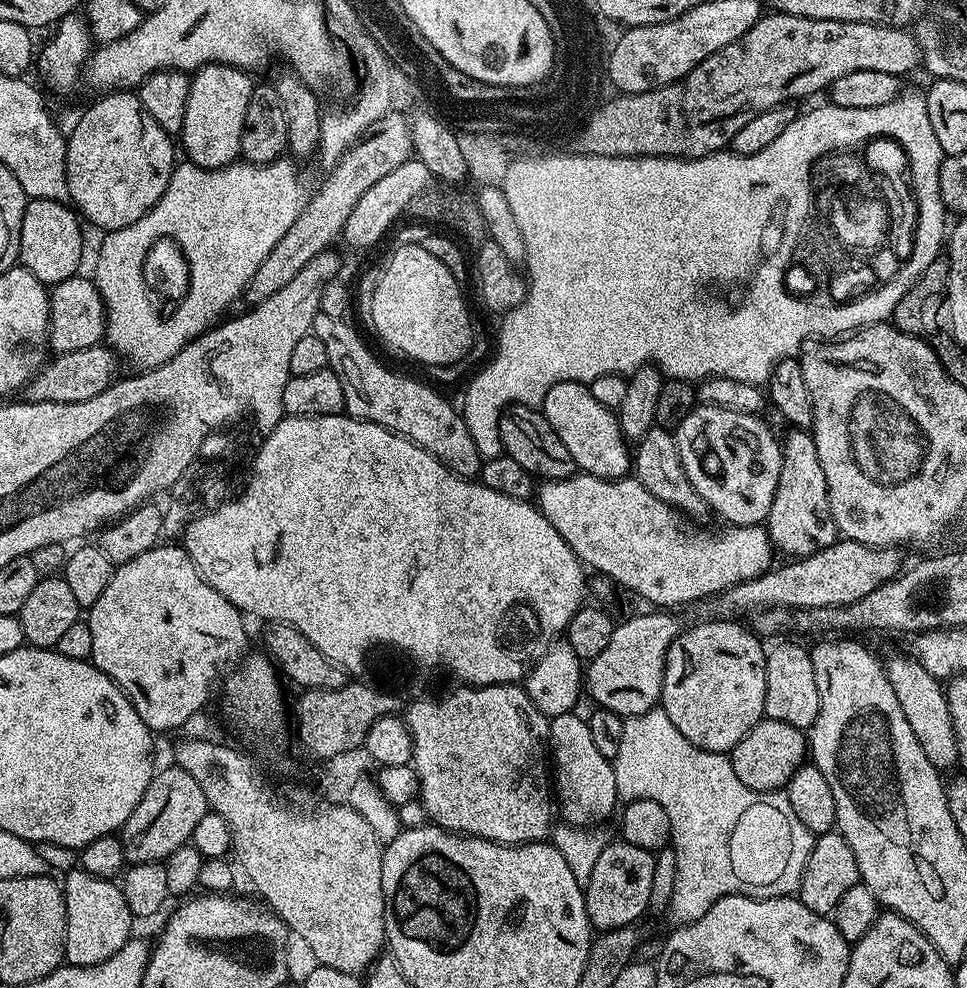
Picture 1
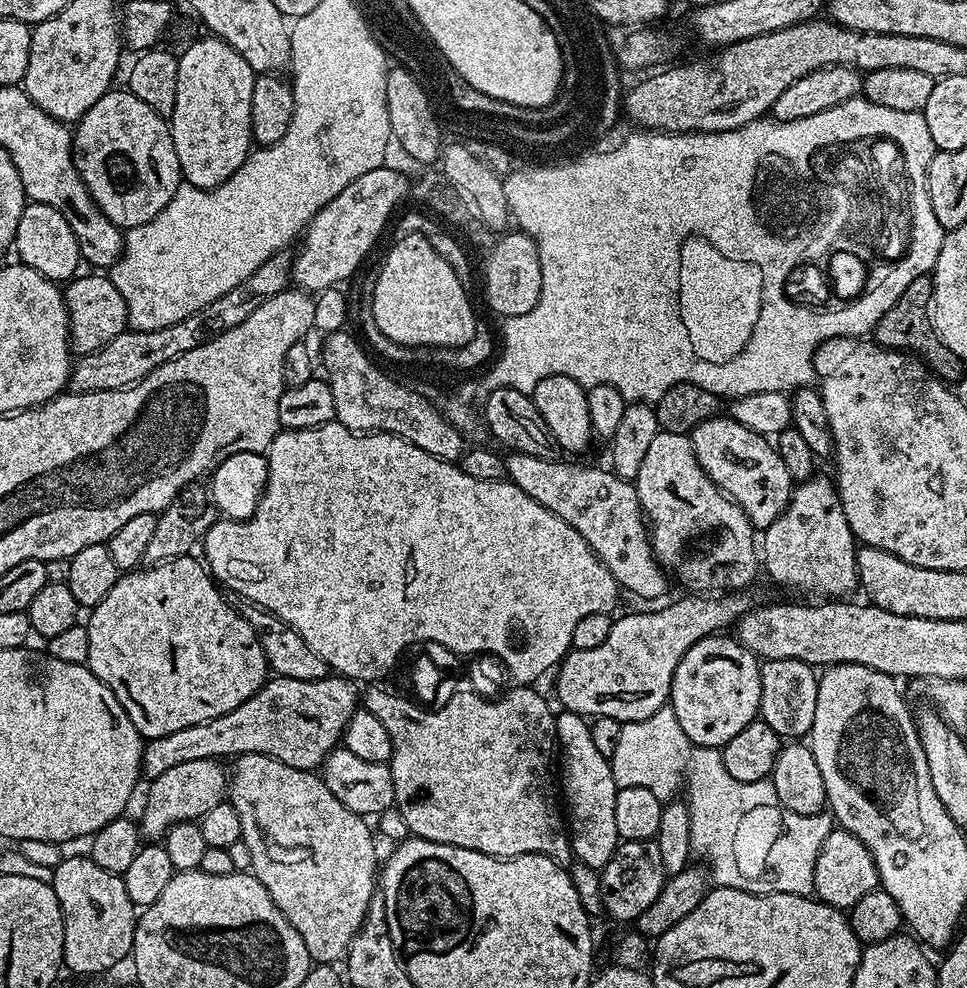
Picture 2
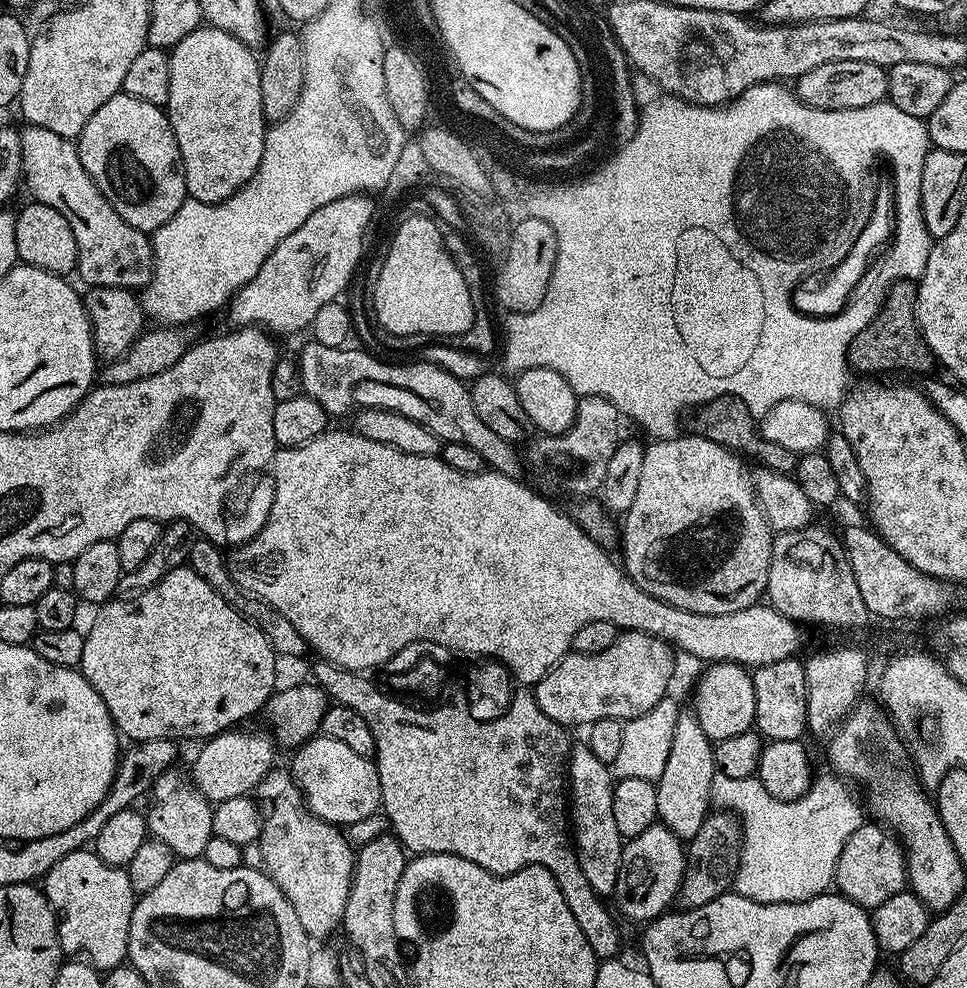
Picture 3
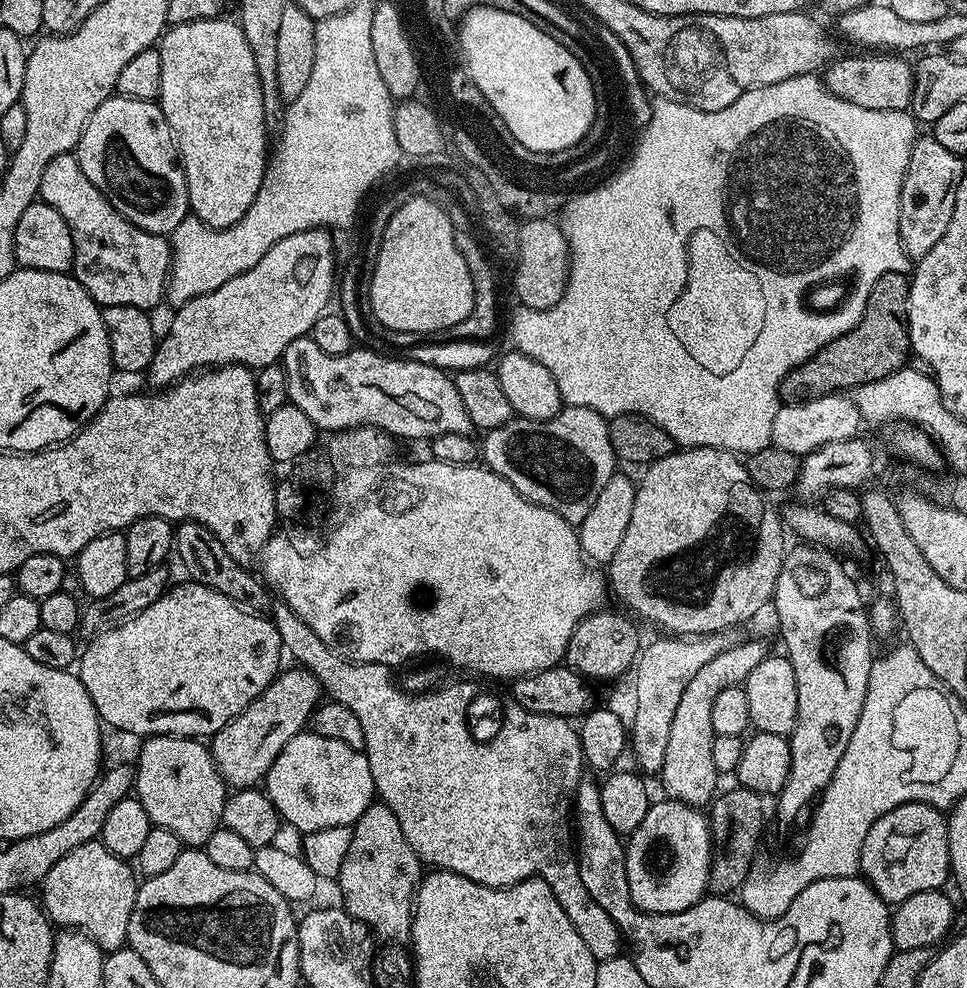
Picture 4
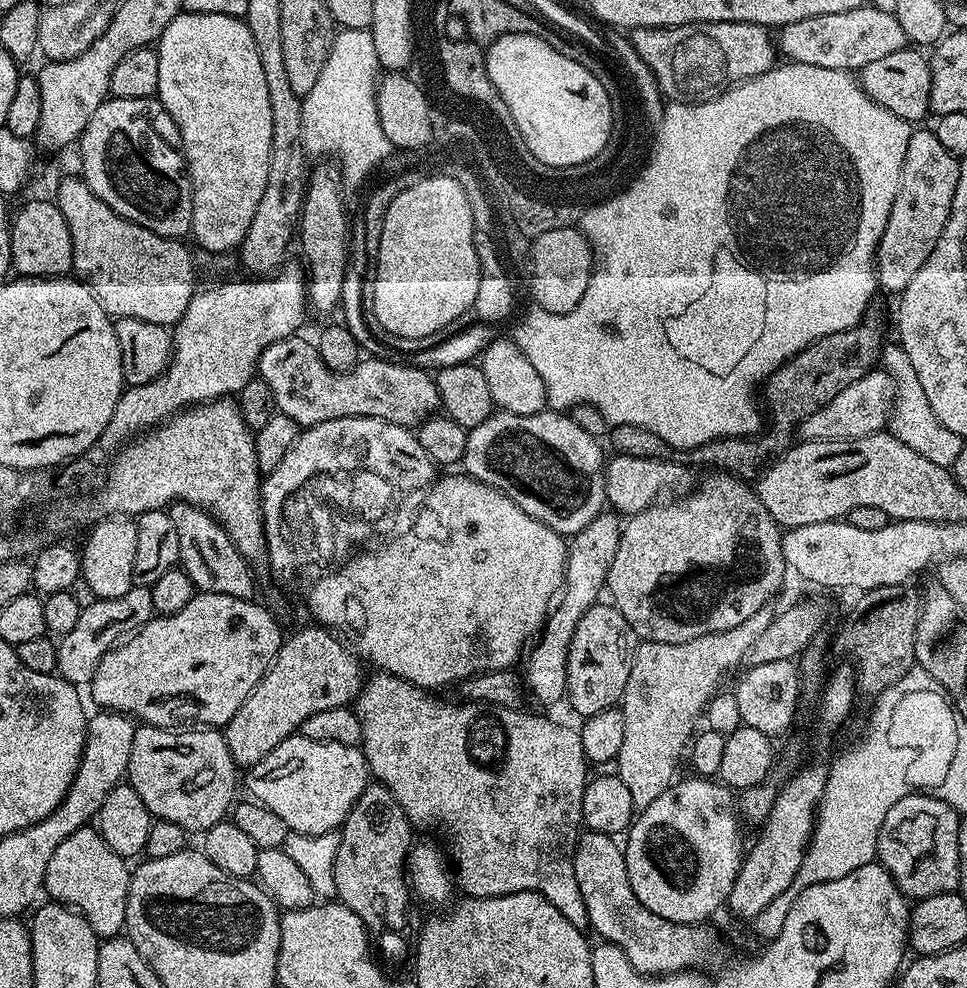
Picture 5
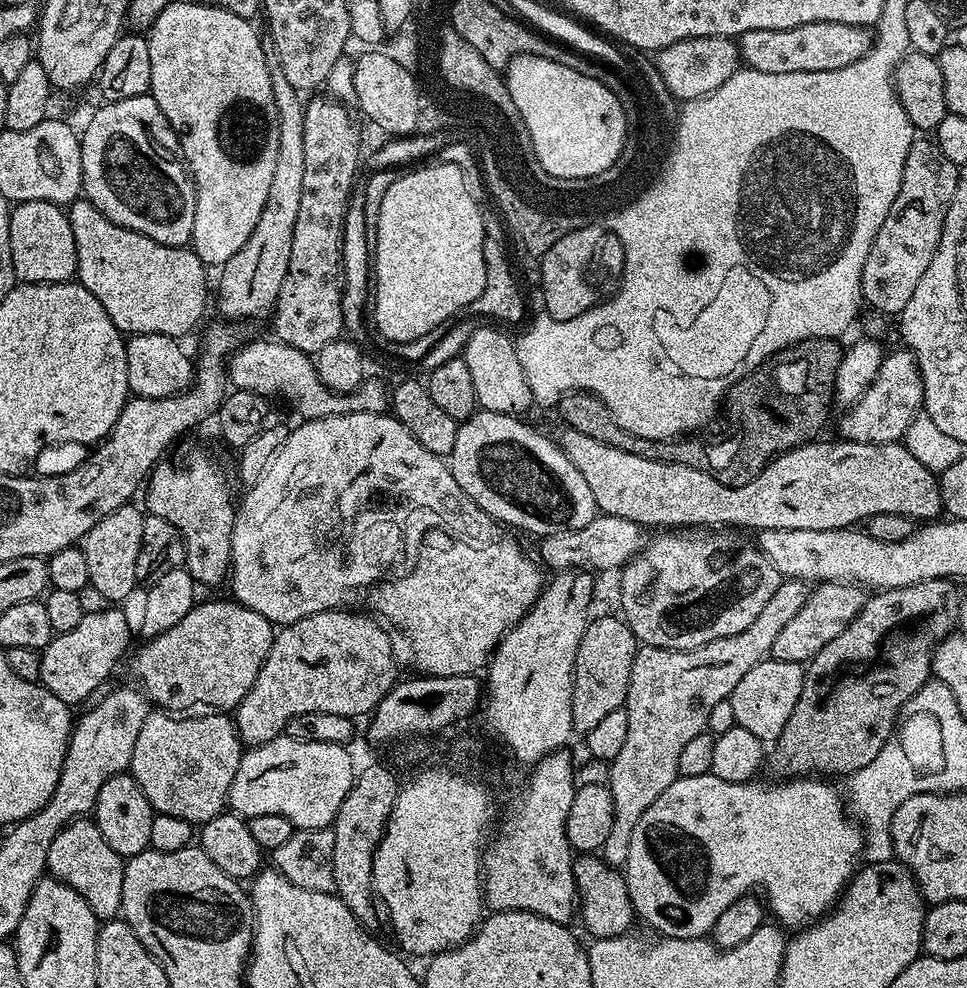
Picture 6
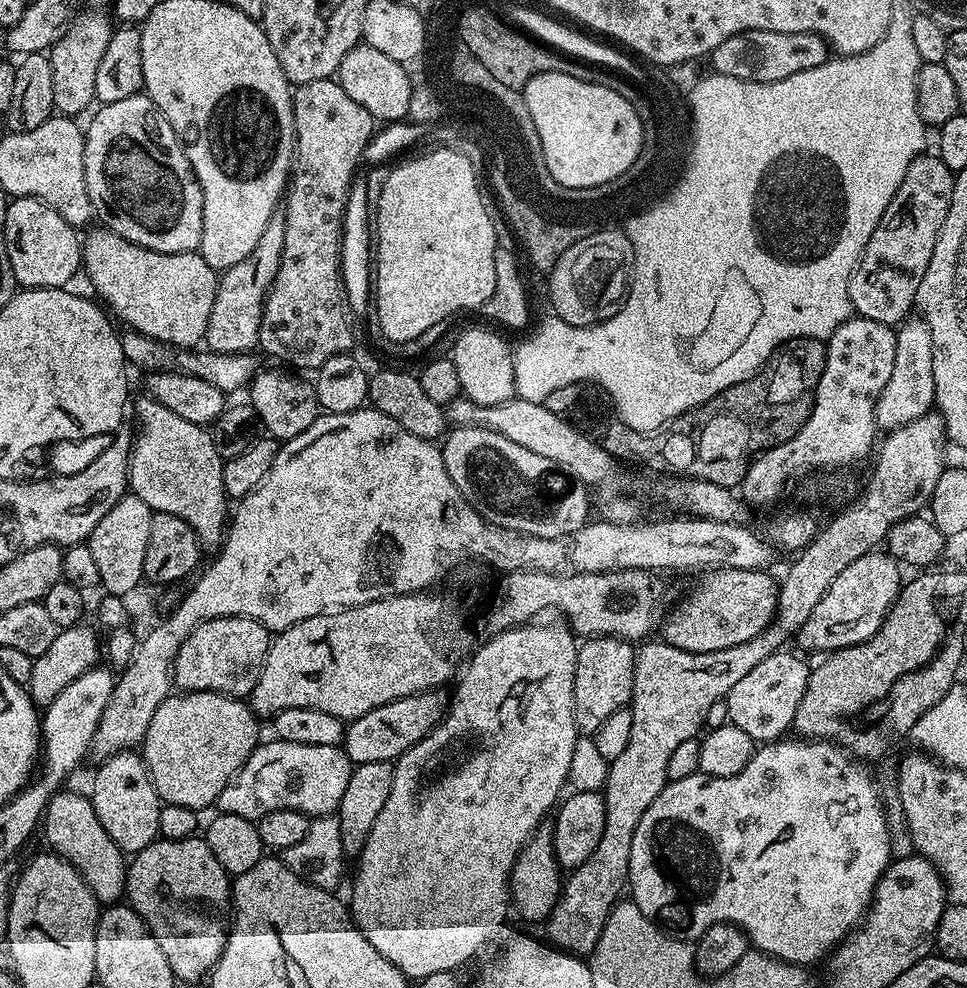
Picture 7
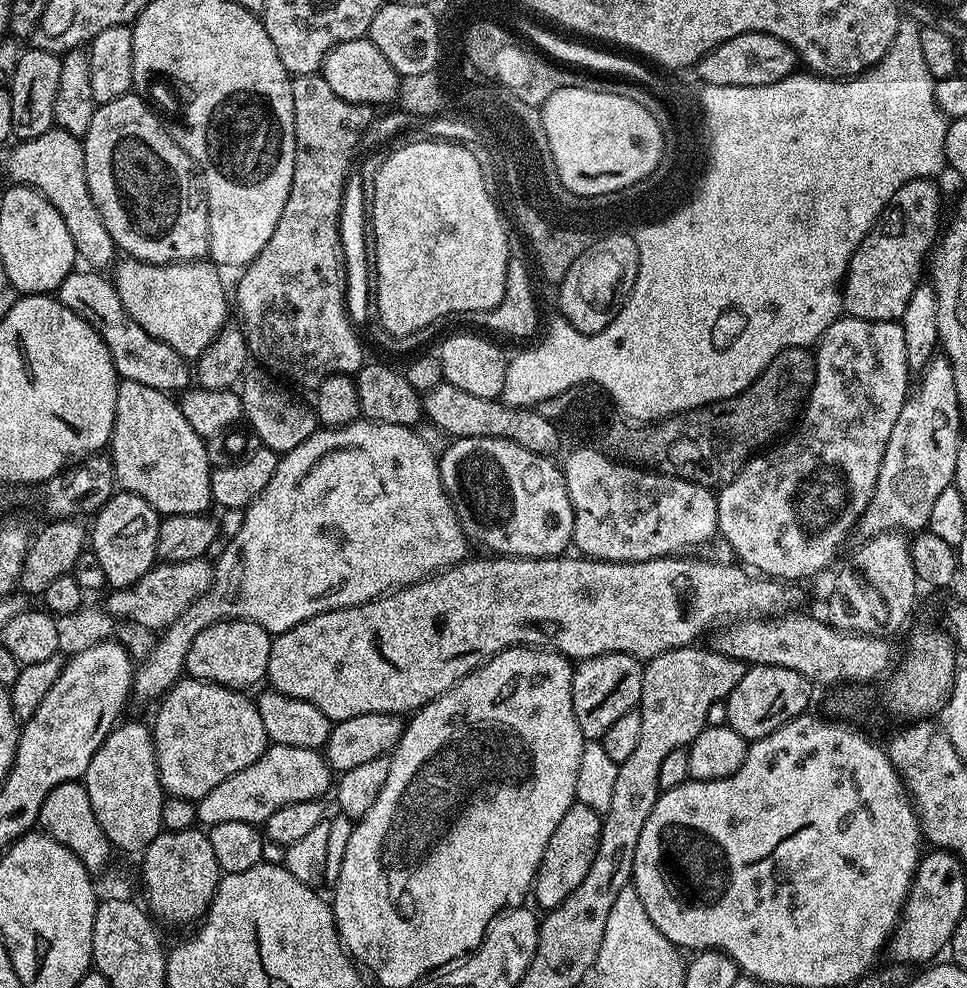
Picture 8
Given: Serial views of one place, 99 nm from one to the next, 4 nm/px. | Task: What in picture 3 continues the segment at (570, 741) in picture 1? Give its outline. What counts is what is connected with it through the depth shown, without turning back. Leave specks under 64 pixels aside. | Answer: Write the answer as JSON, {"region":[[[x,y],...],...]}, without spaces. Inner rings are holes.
{"region":[[[587,746],[573,747],[568,757],[566,788],[570,793],[570,831],[574,837],[576,860],[601,898],[611,897],[616,890],[625,846],[618,834],[618,825],[614,823],[613,769],[598,762],[598,757]]]}

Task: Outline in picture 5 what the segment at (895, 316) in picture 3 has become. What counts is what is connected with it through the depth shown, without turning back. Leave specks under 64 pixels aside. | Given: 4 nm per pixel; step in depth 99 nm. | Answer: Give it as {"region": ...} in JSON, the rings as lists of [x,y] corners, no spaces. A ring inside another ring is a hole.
{"region":[[[871,316],[855,328],[847,328],[838,334],[830,334],[815,340],[810,347],[803,348],[797,356],[791,356],[778,371],[768,376],[762,385],[762,404],[767,415],[768,412],[772,415],[772,436],[711,440],[701,448],[695,449],[694,456],[702,463],[709,464],[709,469],[741,478],[749,478],[748,476],[752,475],[755,477],[765,461],[773,455],[771,452],[775,448],[783,449],[789,443],[788,431],[791,428],[792,431],[799,429],[801,422],[810,418],[810,414],[826,406],[830,398],[842,394],[846,386],[858,382],[881,363],[880,351],[886,343],[886,336],[879,328],[879,318]]]}

